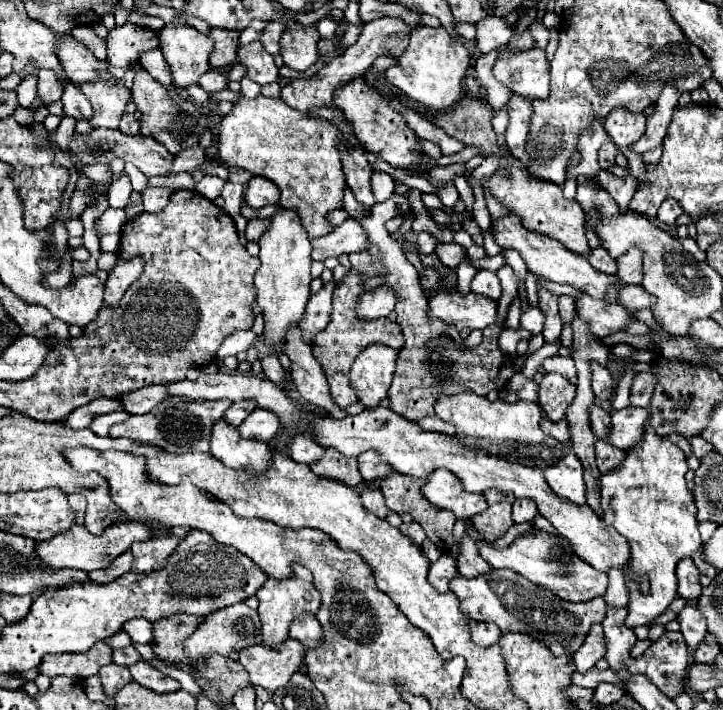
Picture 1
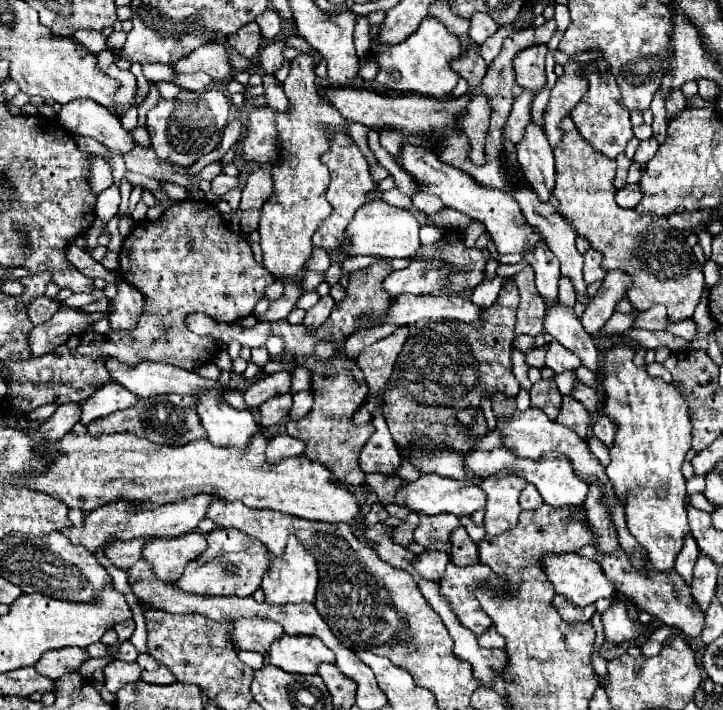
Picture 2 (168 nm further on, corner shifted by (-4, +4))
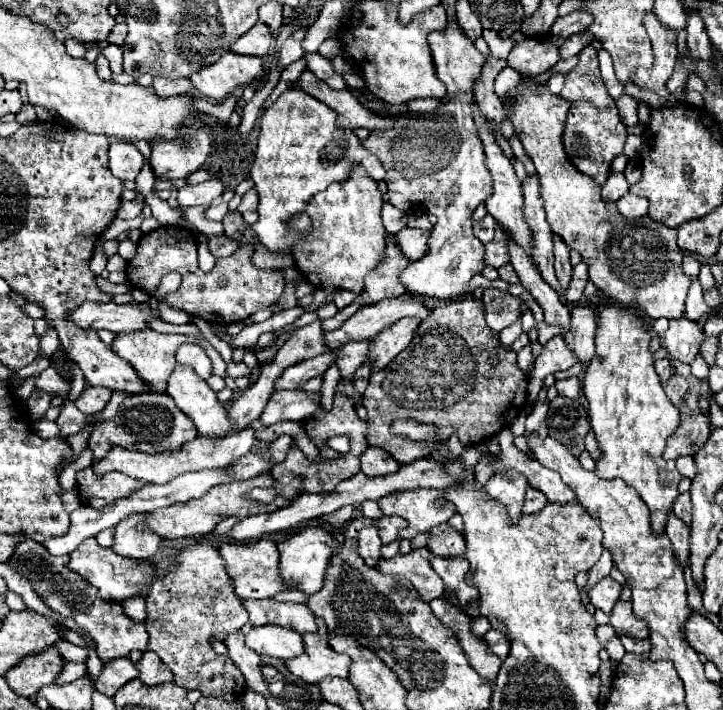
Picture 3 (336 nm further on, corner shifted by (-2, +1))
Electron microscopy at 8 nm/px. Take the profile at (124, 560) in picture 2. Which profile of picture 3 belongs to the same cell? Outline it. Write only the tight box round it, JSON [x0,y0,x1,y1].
[111,512,161,558]

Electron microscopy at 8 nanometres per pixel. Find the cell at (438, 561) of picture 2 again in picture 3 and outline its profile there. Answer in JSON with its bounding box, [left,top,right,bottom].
[377,548,443,602]

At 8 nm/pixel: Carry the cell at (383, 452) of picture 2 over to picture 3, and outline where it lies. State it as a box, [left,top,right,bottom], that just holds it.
[361,448,397,476]

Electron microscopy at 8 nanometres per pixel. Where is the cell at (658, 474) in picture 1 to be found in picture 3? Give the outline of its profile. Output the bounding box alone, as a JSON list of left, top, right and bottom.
[583,302,681,532]

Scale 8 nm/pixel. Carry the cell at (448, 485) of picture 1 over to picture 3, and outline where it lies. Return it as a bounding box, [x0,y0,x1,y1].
[377,488,455,540]

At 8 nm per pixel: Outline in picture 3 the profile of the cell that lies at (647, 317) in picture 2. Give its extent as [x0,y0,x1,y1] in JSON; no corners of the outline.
[663,318,705,364]

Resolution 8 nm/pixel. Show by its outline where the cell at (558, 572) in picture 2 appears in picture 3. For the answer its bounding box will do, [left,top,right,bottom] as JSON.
[587,578,621,614]

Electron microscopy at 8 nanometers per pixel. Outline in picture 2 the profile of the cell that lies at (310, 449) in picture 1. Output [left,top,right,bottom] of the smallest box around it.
[267,435,305,459]

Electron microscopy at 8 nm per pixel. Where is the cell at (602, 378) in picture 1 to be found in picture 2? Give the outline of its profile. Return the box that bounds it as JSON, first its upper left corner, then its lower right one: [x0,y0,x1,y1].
[545,303,599,375]

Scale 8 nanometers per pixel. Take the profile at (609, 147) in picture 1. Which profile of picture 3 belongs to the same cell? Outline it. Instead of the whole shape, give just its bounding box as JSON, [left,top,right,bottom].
[601,174,629,202]

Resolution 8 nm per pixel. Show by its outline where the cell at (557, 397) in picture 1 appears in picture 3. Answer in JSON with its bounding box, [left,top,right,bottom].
[527,402,547,438]

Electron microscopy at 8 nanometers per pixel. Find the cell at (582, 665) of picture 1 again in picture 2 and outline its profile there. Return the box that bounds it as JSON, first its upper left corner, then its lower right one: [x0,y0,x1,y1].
[601,599,645,643]

